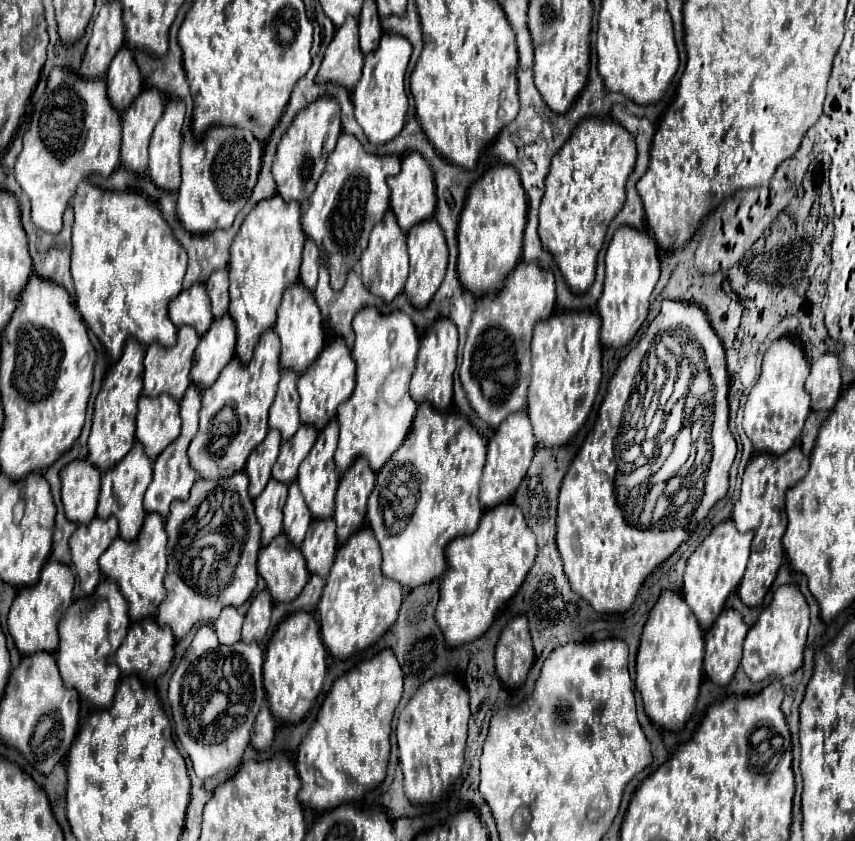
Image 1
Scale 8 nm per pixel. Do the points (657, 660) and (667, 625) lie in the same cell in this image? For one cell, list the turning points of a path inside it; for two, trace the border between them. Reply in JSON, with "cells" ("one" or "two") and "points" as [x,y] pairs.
{"cells":"one","points":[[665,643]]}

